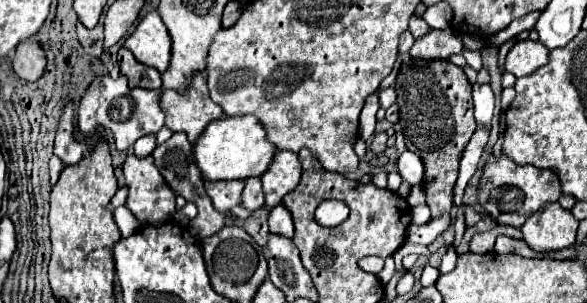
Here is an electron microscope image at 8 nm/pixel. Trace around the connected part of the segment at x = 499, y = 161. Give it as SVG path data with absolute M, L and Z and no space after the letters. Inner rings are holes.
M503 152L499 156L491 154L483 166L481 180L477 184L477 204L483 214L491 216L497 224L521 228L525 220L535 214L543 204L557 202L561 196L559 178L555 178L553 170L539 170L535 166L519 166L511 162Z

